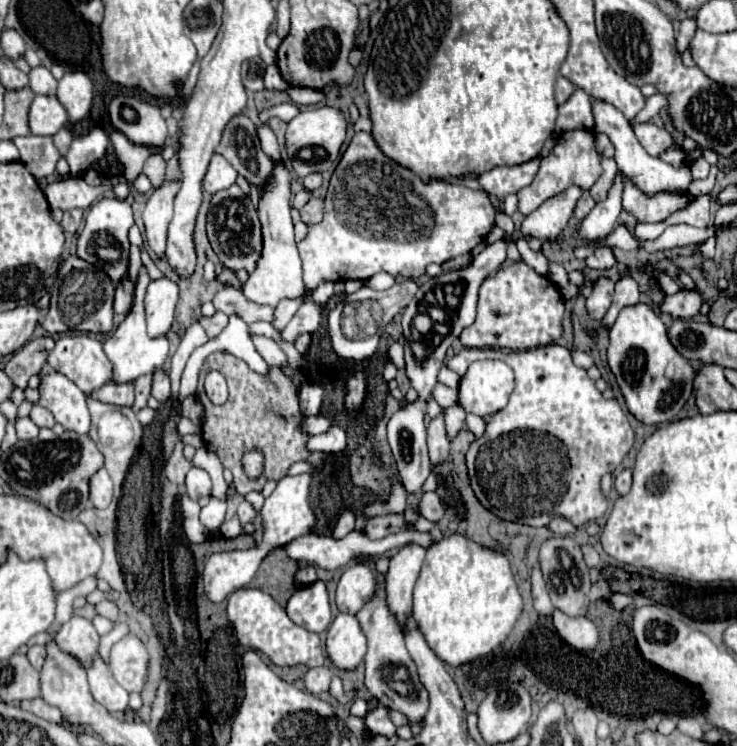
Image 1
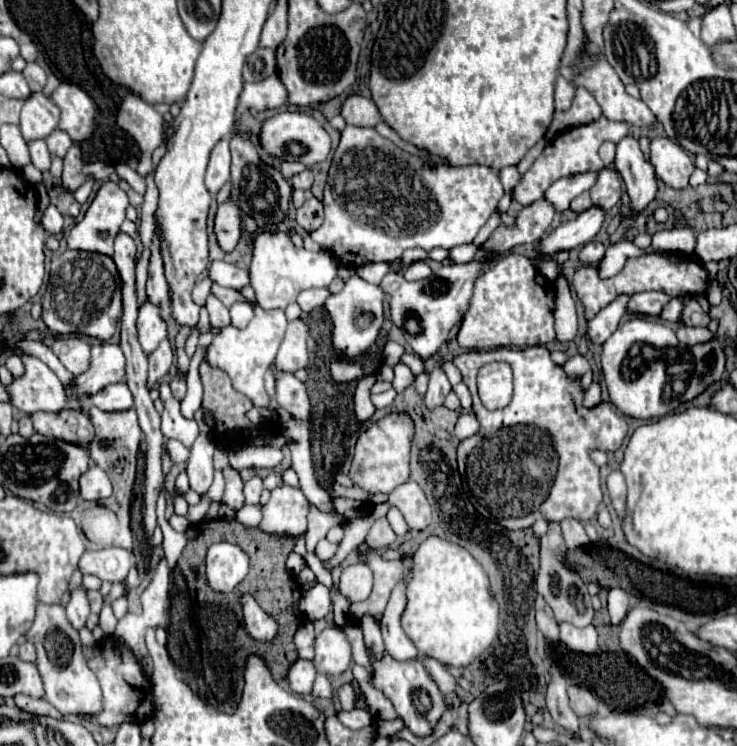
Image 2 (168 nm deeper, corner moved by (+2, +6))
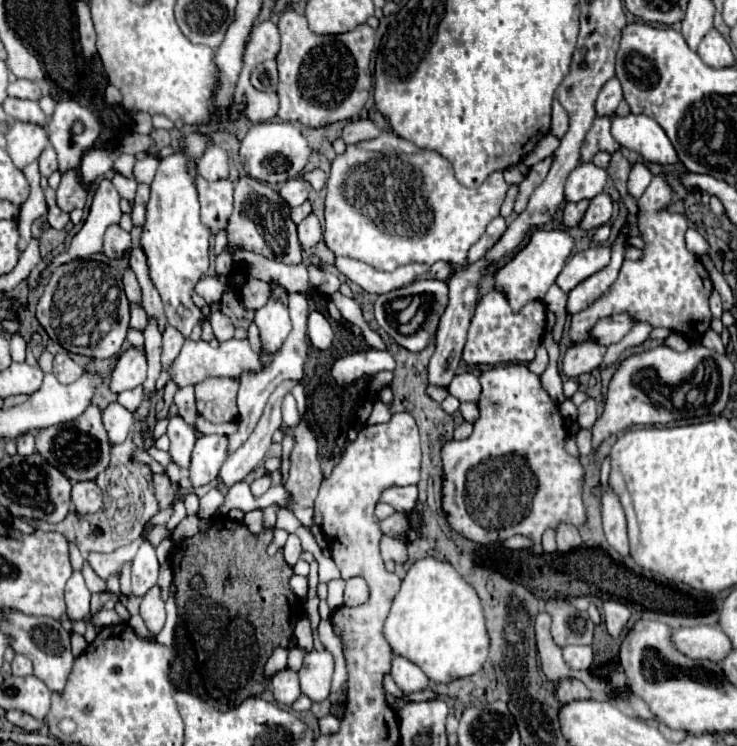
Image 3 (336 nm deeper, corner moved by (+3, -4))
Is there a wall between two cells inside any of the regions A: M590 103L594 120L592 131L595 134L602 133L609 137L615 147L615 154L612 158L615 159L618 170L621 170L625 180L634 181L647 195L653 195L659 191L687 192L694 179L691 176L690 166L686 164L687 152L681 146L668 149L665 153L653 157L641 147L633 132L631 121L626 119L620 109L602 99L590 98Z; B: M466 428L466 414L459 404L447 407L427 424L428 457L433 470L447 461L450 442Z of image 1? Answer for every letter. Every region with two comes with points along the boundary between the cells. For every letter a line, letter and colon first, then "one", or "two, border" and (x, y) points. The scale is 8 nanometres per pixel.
A: two, border (658, 157), (676, 165), (685, 163)
B: two, border (443, 411), (445, 435), (450, 441)

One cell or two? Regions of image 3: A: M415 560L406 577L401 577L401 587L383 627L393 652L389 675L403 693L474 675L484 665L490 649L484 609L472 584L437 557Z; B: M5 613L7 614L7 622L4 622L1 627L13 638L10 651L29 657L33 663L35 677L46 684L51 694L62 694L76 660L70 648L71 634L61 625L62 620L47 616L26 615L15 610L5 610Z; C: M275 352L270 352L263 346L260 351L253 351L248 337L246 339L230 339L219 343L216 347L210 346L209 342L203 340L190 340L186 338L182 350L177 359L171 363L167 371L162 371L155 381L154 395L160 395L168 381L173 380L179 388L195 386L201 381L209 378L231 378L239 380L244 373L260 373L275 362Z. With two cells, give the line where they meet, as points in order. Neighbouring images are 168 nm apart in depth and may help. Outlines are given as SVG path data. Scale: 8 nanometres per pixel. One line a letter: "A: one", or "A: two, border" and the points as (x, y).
A: two, border (393, 654), (396, 653), (408, 658), (426, 675), (432, 684)
B: one
C: one

